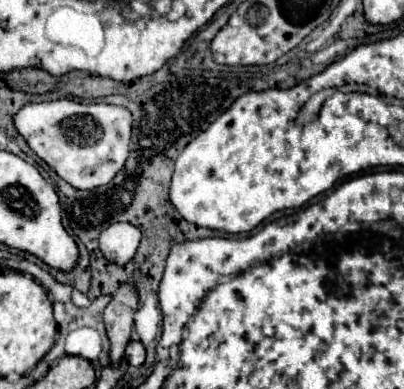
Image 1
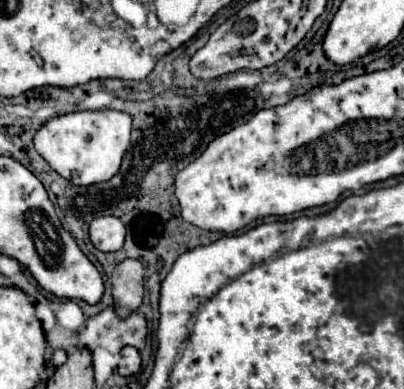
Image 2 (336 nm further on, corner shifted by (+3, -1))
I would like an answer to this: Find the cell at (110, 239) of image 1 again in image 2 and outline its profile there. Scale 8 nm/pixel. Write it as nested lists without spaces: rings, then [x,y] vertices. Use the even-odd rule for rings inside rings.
[[[99,216],[89,224],[91,244],[101,252],[115,252],[123,246],[125,226],[117,216]]]

